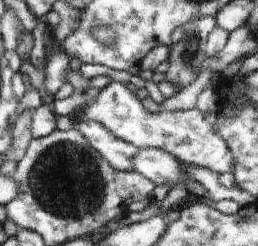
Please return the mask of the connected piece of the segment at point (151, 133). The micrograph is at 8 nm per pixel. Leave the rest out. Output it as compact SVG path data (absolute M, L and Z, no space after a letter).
M113 81L105 86L89 106L78 109L72 116L80 120L91 118L103 124L111 134L128 144L133 144L137 149L159 148L183 161L184 165L202 166L220 175L233 170L235 158L231 150L227 148L225 140L215 132L214 126L207 122L204 114L197 108L151 114L121 82Z

